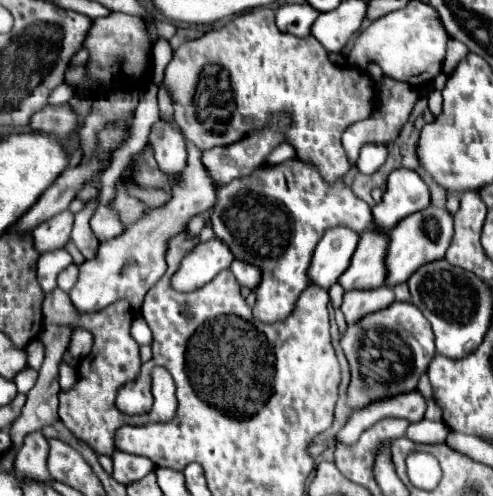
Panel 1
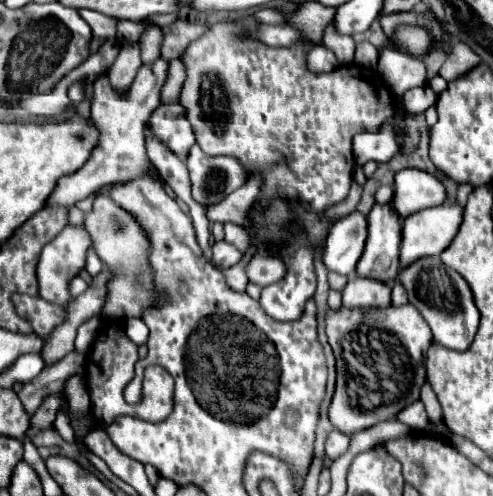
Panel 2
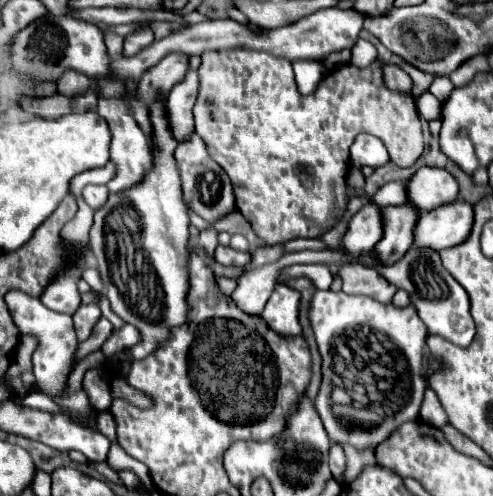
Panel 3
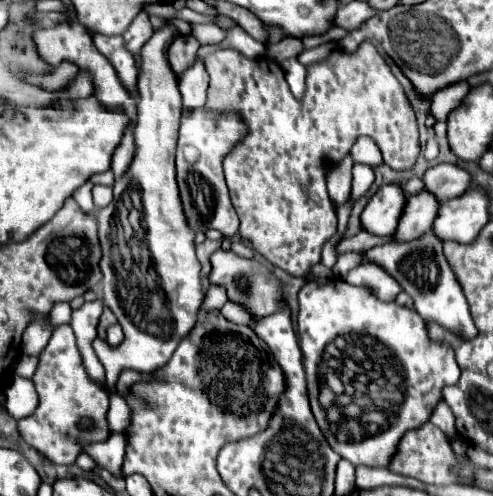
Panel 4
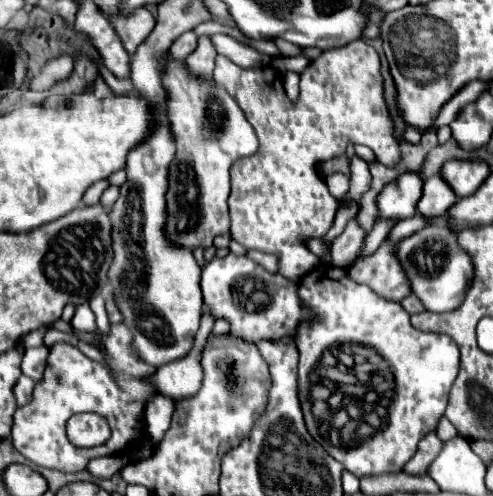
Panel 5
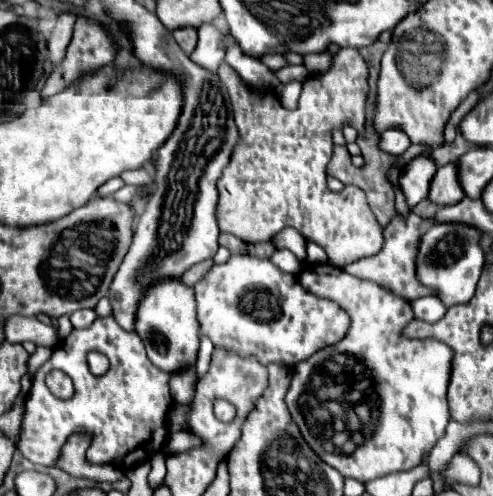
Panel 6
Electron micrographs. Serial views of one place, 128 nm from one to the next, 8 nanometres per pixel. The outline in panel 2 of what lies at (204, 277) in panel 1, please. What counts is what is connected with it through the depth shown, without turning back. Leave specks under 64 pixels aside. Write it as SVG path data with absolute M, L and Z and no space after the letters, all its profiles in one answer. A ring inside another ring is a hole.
M220 240L220 242L214 242L214 264L220 268L220 270L226 270L234 264L238 264L242 260L242 254L238 248L234 248L232 244Z

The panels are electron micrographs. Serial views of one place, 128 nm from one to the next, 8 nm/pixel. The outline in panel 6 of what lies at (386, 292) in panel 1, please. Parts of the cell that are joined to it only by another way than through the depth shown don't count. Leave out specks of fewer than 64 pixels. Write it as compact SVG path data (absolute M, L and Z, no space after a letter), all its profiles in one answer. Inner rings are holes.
M410 212L408 218L394 216L390 220L390 224L384 228L384 250L380 250L376 256L368 256L358 262L352 262L344 270L356 278L372 280L372 282L388 288L396 296L402 296L404 300L416 300L416 298L428 296L430 292L416 278L416 264L414 264L420 236L422 236L422 218L420 216L416 216L414 212Z

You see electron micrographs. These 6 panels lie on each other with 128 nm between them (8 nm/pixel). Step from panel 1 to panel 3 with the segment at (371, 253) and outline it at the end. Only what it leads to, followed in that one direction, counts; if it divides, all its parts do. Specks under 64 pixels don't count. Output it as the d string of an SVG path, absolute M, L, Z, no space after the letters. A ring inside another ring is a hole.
M402 204L382 208L380 216L384 220L384 236L372 252L376 252L376 260L380 260L380 264L392 264L392 260L400 260L400 256L404 256L412 246L412 230L418 212L410 204Z

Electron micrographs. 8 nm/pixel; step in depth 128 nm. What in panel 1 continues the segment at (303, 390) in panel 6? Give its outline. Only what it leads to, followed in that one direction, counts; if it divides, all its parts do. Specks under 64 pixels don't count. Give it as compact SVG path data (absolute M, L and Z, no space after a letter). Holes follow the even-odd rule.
M394 302L384 310L364 316L360 322L348 326L340 344L352 370L348 386L348 406L352 408L414 390L418 378L428 370L428 364L436 354L432 328L412 302Z

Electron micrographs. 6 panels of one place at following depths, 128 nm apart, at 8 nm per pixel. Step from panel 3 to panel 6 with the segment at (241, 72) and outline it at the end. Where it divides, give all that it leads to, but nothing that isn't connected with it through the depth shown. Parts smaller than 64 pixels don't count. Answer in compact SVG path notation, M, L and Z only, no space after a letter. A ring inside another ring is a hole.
M342 48L342 50L338 50L338 52L332 56L332 64L330 64L330 68L328 68L326 72L322 72L322 74L312 74L312 76L308 76L308 78L304 80L298 108L296 108L296 110L286 110L274 94L272 94L272 98L268 98L268 104L266 104L266 94L260 92L260 90L250 88L250 86L248 86L248 84L238 76L238 72L236 72L230 64L226 64L226 62L220 64L220 68L218 68L218 76L220 76L220 80L224 82L224 86L228 88L230 102L232 102L232 106L234 106L234 120L236 120L236 126L238 126L240 136L242 136L242 142L234 148L232 160L230 160L230 164L224 168L222 178L218 180L218 190L220 190L220 202L218 202L218 226L220 226L220 232L234 234L236 238L240 238L240 240L246 242L246 244L256 244L256 242L268 242L268 240L272 240L272 238L274 238L282 228L292 226L292 228L296 228L296 230L298 230L306 240L320 244L320 246L326 250L326 254L328 254L328 262L334 264L334 266L338 266L338 268L344 268L346 264L352 264L352 262L356 262L356 260L360 260L360 258L364 258L364 256L372 256L372 254L376 254L376 252L382 248L384 238L382 238L382 228L378 226L374 214L372 214L370 208L368 208L365 193L356 186L345 186L342 192L332 192L332 190L328 190L328 186L326 186L326 164L330 162L332 152L334 152L332 130L334 130L334 128L342 130L346 124L350 124L352 128L356 128L358 132L362 132L364 126L366 126L366 100L368 100L368 90L370 90L370 86L368 86L368 64L366 64L366 60L362 58L362 54L360 54L356 48Z

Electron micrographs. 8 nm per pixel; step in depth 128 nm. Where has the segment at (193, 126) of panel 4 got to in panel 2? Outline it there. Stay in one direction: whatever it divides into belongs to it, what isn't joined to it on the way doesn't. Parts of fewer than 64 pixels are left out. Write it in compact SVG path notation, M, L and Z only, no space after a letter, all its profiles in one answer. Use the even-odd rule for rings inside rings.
M198 144L190 148L186 166L190 170L192 196L204 206L224 200L248 180L248 172L244 172L238 160L230 156L206 156Z

